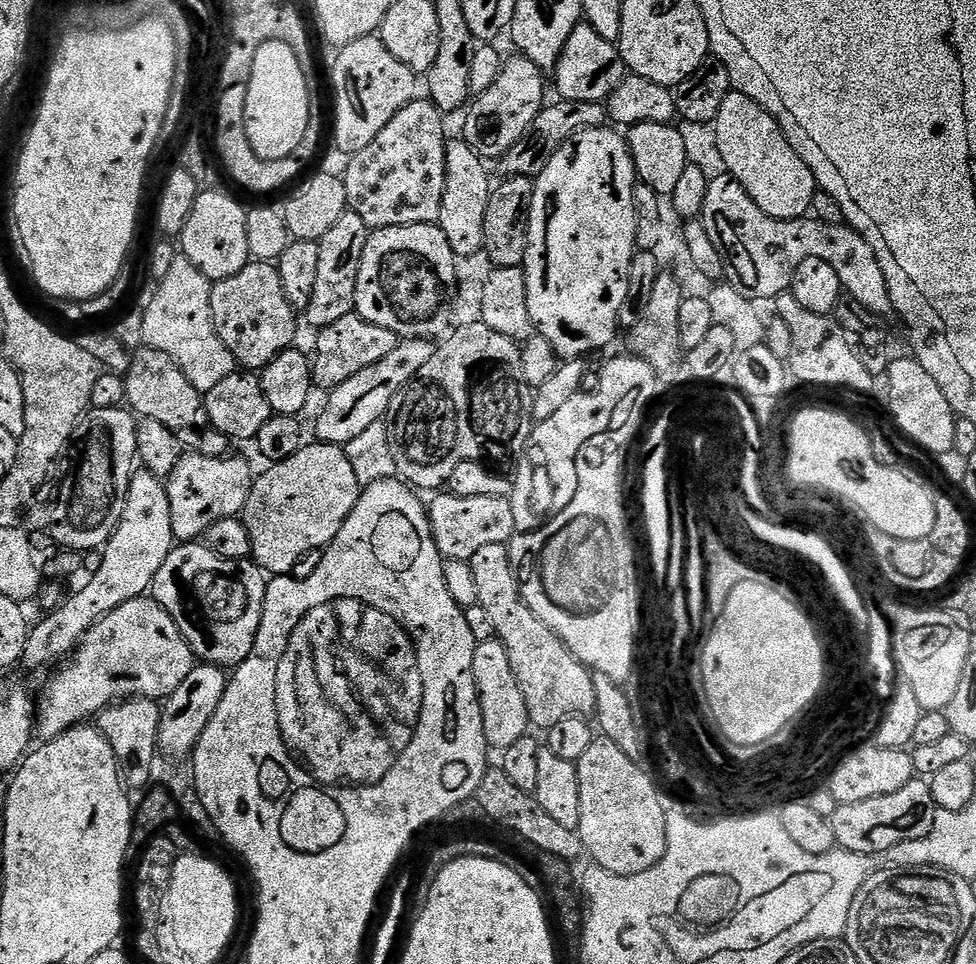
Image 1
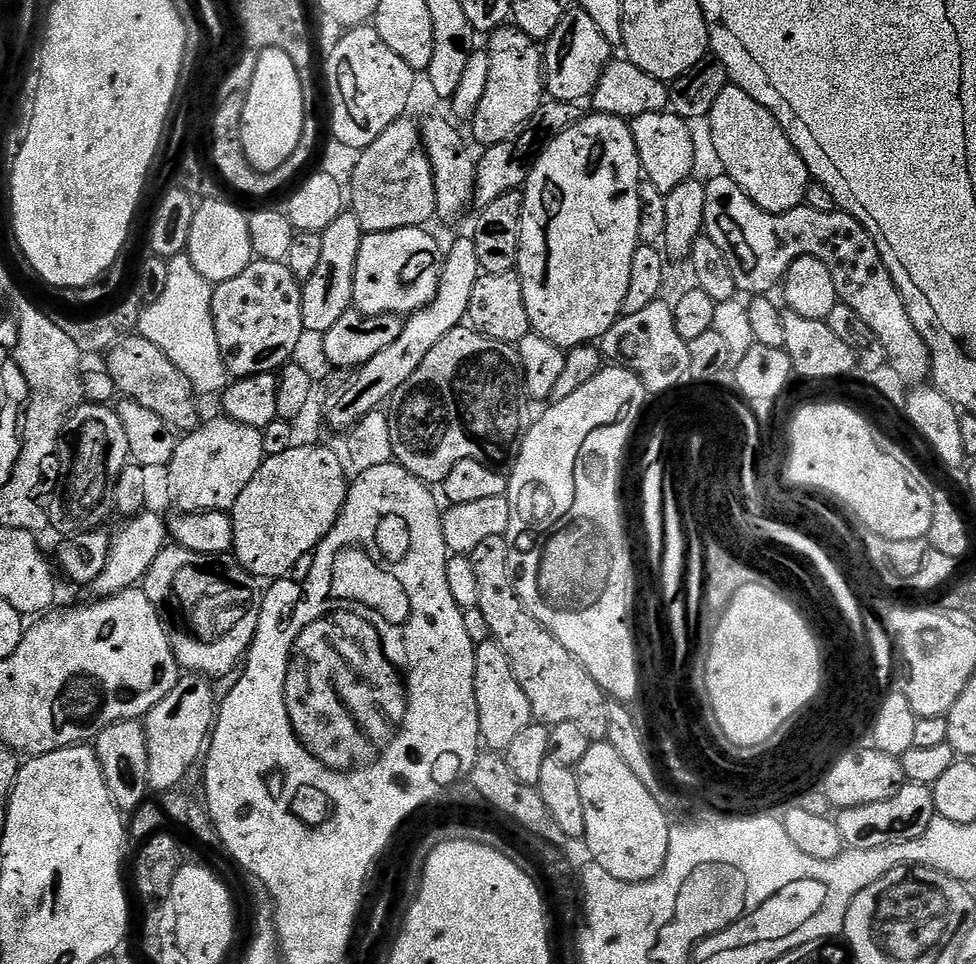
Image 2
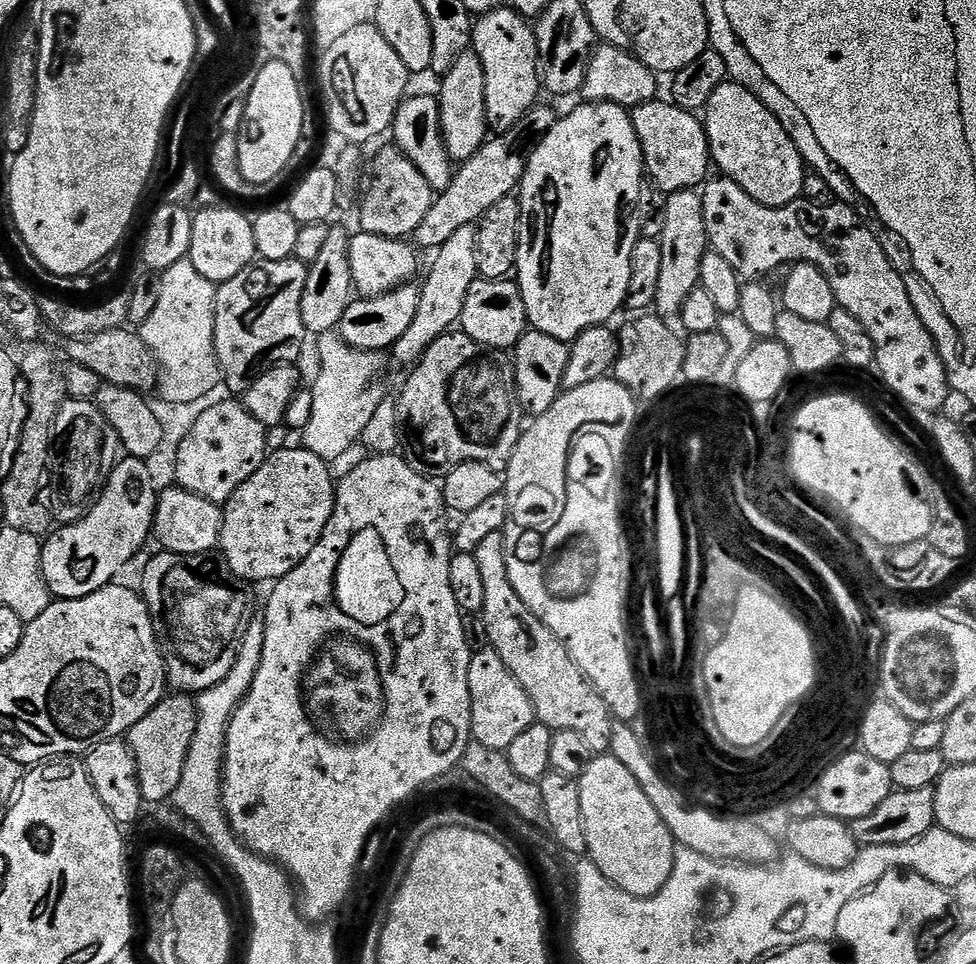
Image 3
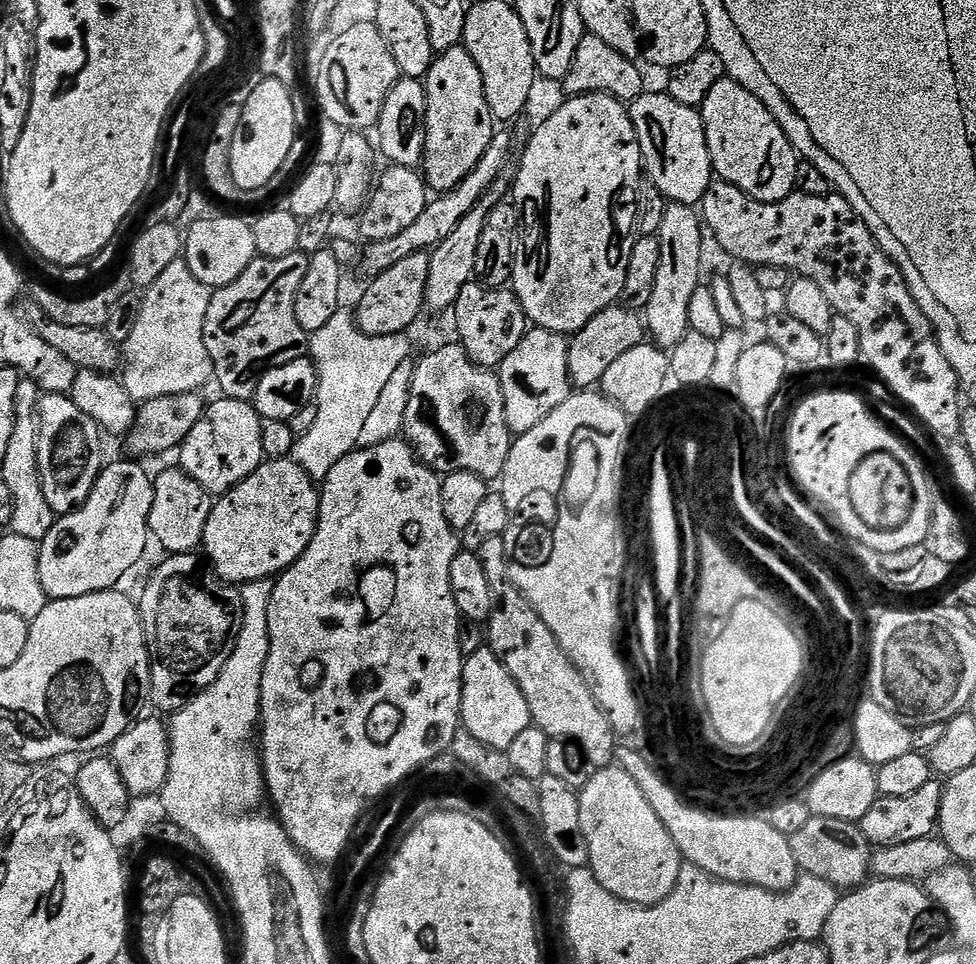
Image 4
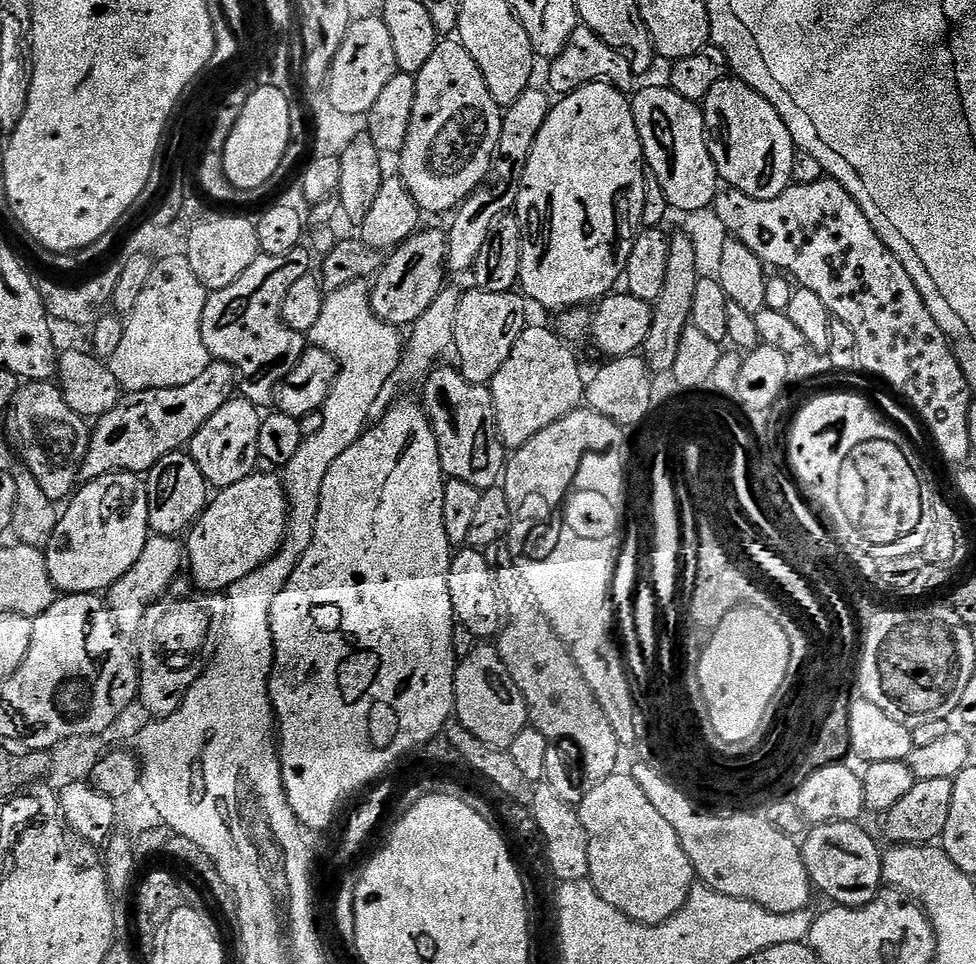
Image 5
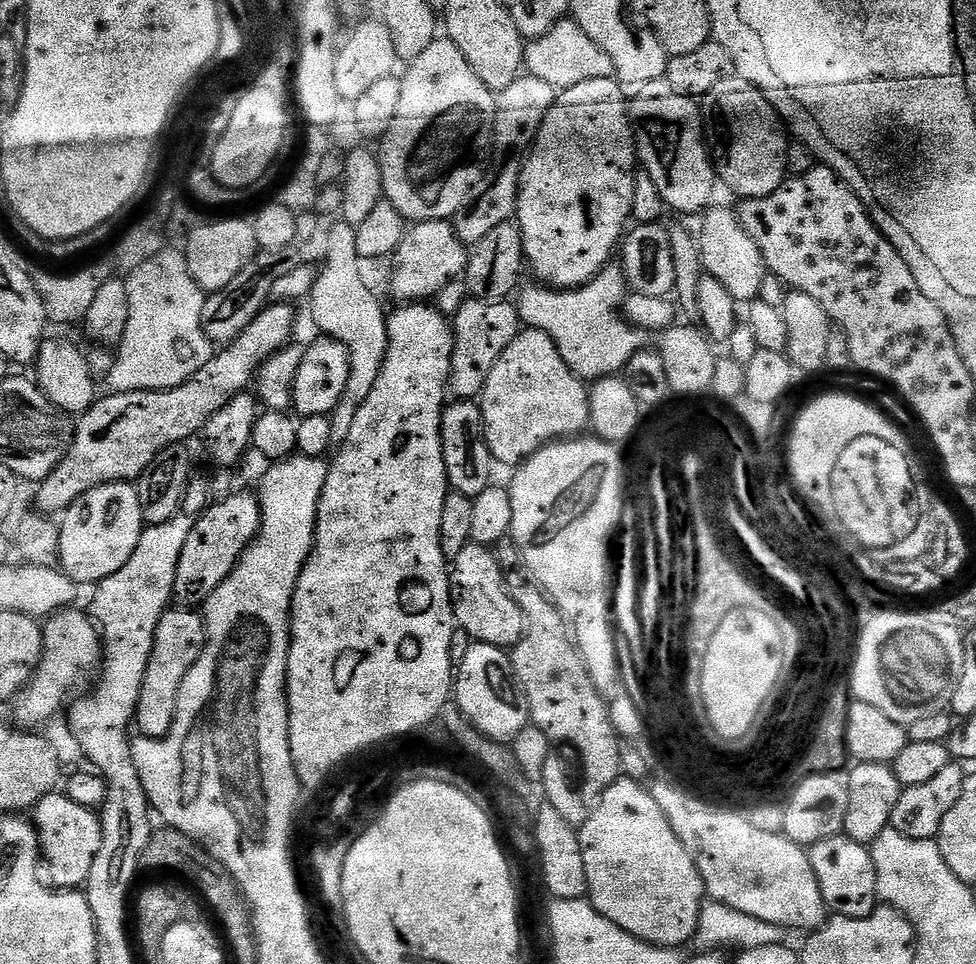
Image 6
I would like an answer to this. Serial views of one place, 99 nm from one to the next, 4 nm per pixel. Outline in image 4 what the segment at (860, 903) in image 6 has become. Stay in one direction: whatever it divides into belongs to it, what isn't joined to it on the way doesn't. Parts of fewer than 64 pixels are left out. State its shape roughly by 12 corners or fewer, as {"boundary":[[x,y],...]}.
{"boundary":[[813,816],[790,839],[796,867],[837,890],[869,879],[853,821]]}

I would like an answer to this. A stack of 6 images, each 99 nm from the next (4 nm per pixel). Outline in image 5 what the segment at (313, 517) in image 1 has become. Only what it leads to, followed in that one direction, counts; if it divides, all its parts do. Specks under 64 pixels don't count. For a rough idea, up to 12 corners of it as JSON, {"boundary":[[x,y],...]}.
{"boundary":[[272,472],[219,489],[186,533],[202,592],[280,551],[288,494]]}

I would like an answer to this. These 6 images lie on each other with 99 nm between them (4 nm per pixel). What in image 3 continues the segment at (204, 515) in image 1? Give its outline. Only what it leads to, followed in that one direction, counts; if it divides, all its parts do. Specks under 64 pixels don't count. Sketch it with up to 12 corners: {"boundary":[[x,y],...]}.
{"boundary":[[243,403],[212,404],[180,440],[176,480],[227,504],[269,455]]}

